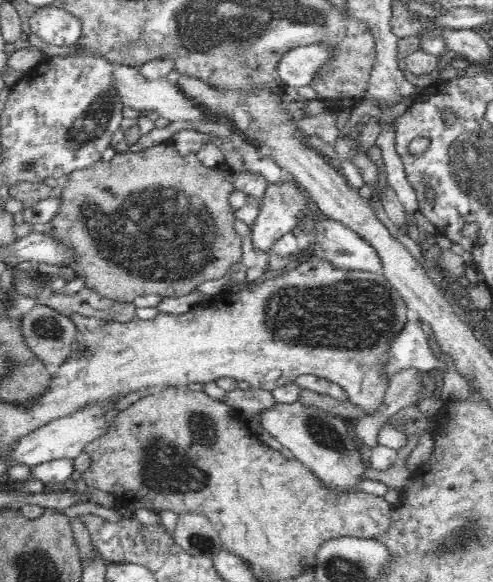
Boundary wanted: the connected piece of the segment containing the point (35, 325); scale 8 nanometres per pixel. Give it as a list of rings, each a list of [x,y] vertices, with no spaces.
[[[35,305],[23,315],[22,334],[27,347],[43,364],[63,364],[79,336],[72,320],[50,306]]]

